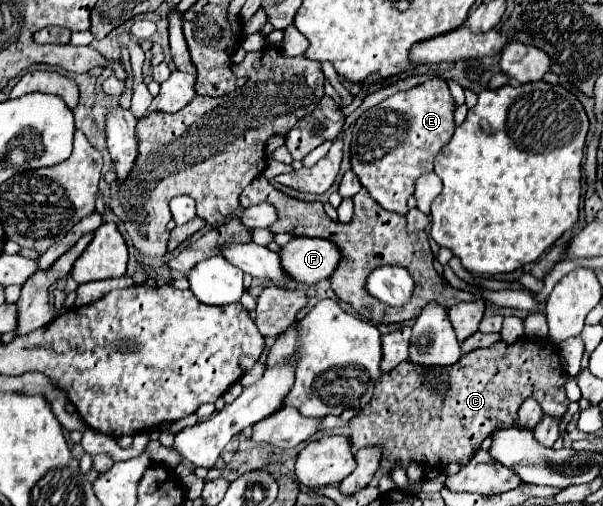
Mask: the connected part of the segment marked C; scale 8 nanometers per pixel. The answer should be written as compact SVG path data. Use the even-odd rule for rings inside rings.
M518 339L516 343L498 341L492 347L476 349L466 355L456 365L440 367L440 365L418 365L412 361L400 363L390 373L384 373L384 381L376 385L376 393L368 407L360 409L356 417L350 421L352 445L354 449L362 449L368 445L382 447L382 467L392 473L396 467L408 469L412 463L422 467L432 467L444 471L448 463L458 463L460 467L468 465L472 455L478 451L482 441L492 435L492 431L500 425L512 427L518 419L518 409L524 399L536 399L542 409L552 417L562 417L568 405L564 383L568 375L564 371L558 347L548 339Z

